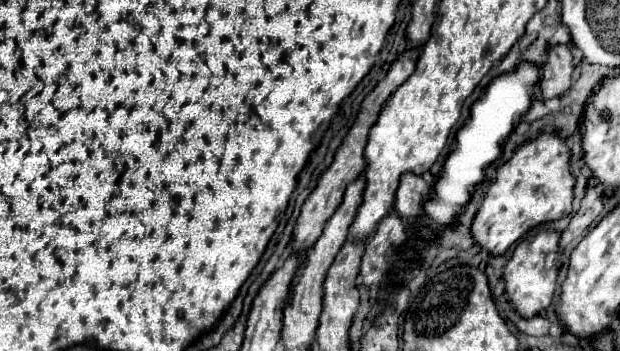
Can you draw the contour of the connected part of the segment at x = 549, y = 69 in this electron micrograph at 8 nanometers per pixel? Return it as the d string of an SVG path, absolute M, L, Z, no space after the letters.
M567 46L549 48L549 58L543 66L543 74L539 80L539 90L545 98L563 96L573 80L573 56Z

